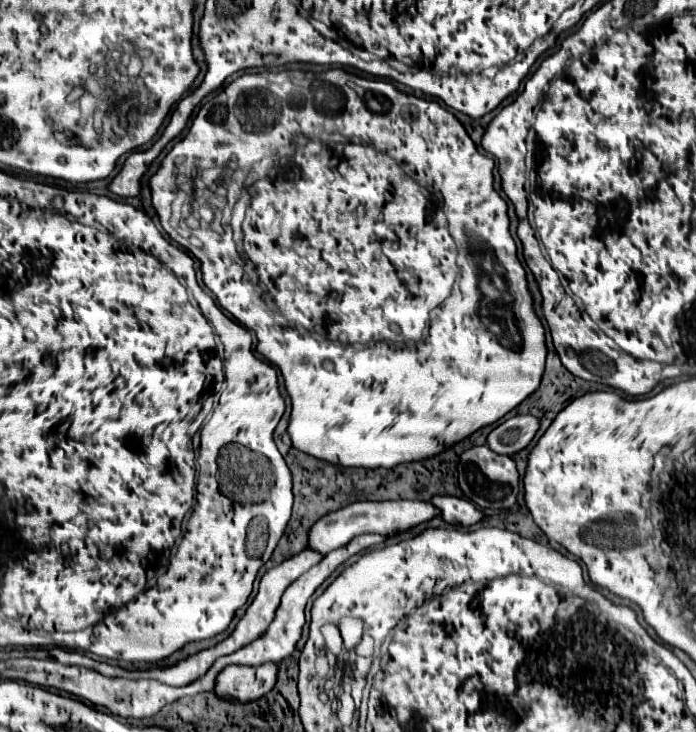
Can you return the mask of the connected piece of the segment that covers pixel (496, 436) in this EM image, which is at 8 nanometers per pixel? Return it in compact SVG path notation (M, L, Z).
M517 415L497 425L487 435L487 445L495 453L513 455L531 443L537 429L539 429L539 419L535 419L533 415Z

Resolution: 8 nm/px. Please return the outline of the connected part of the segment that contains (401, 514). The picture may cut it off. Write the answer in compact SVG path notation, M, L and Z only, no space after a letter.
M355 501L347 507L341 507L339 511L331 511L323 515L311 529L309 529L309 543L307 547L311 551L317 551L321 557L327 553L347 545L353 537L361 533L379 533L379 535L397 535L401 531L407 531L419 523L425 523L433 517L437 517L439 511L427 503L427 501Z

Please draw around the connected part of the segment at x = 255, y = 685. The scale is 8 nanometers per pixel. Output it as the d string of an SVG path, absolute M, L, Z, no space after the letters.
M263 663L259 667L229 665L215 679L215 695L231 703L249 703L273 689L277 681L277 665Z

